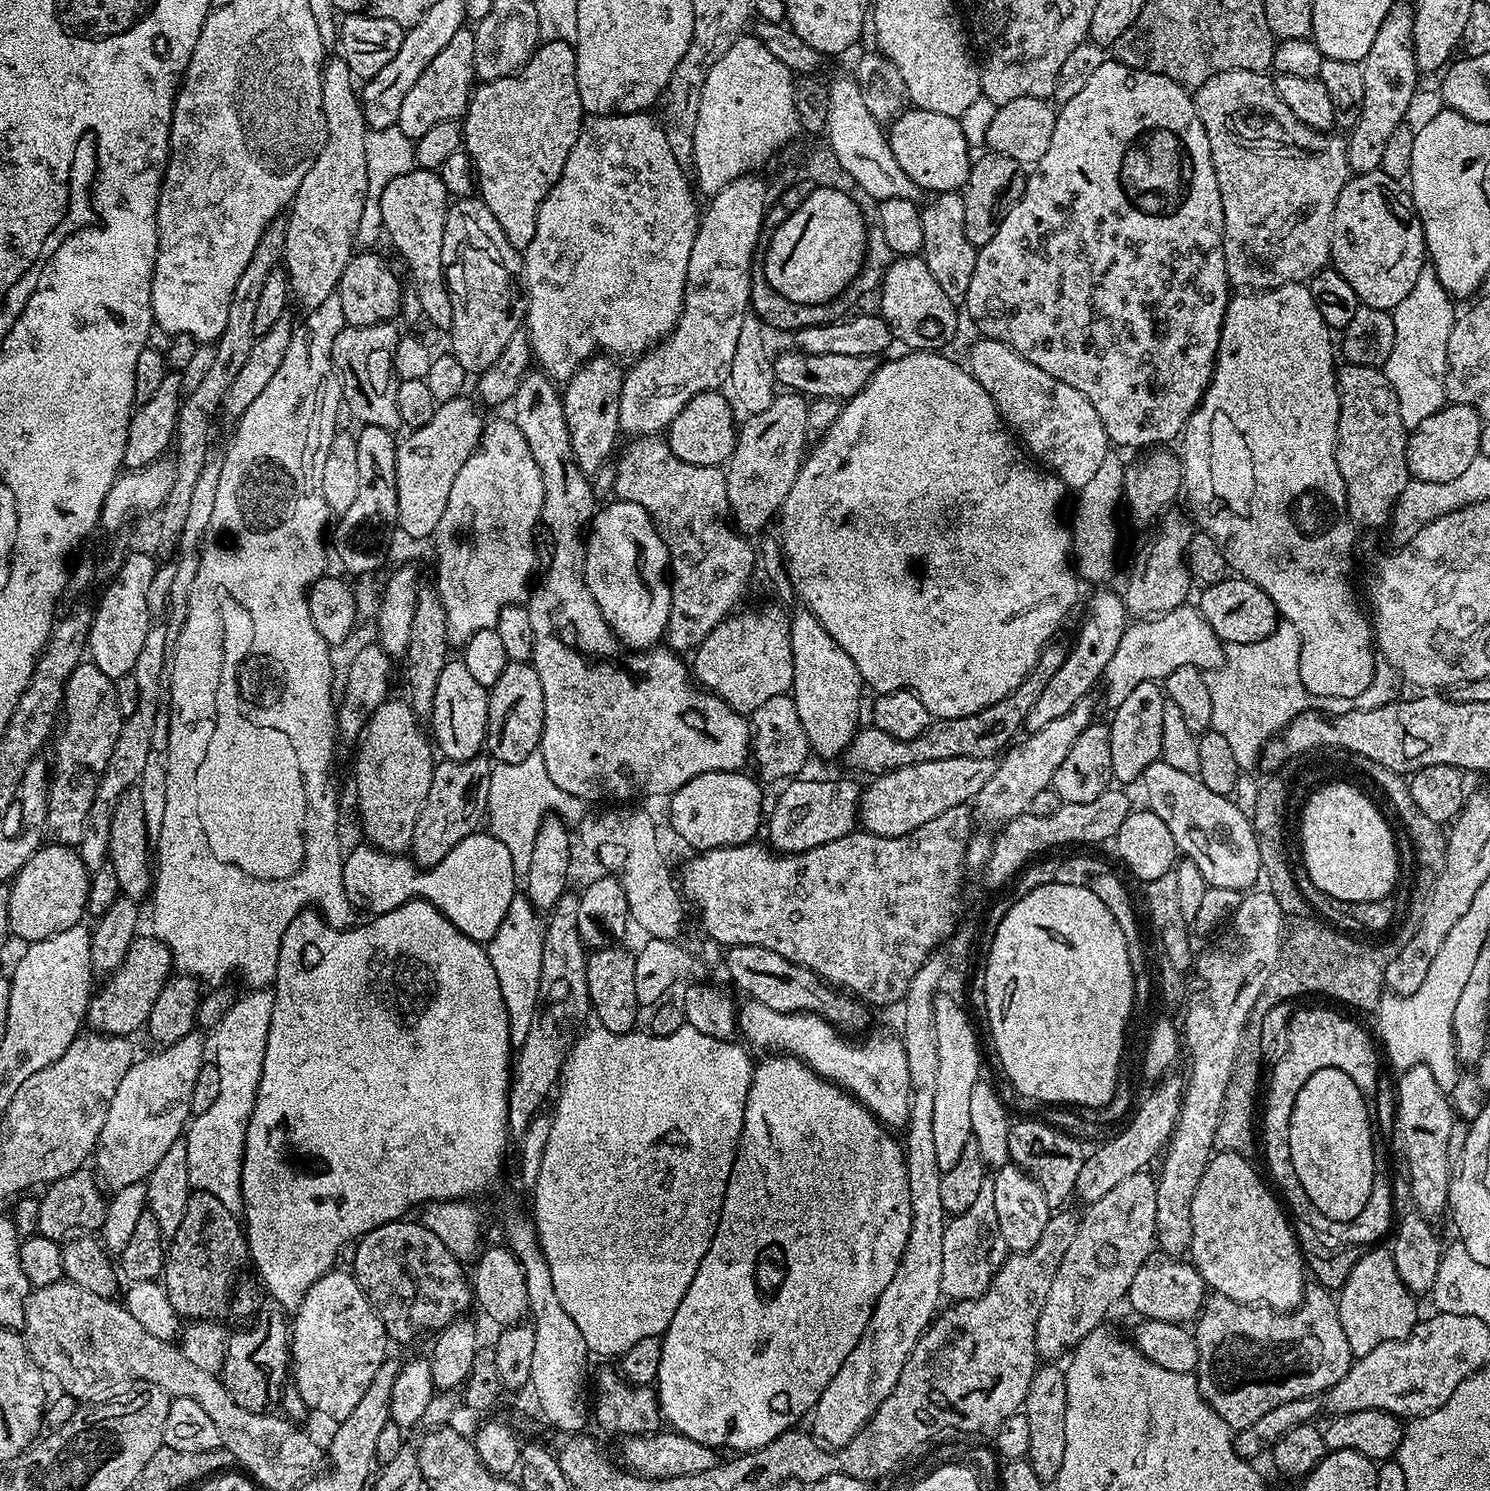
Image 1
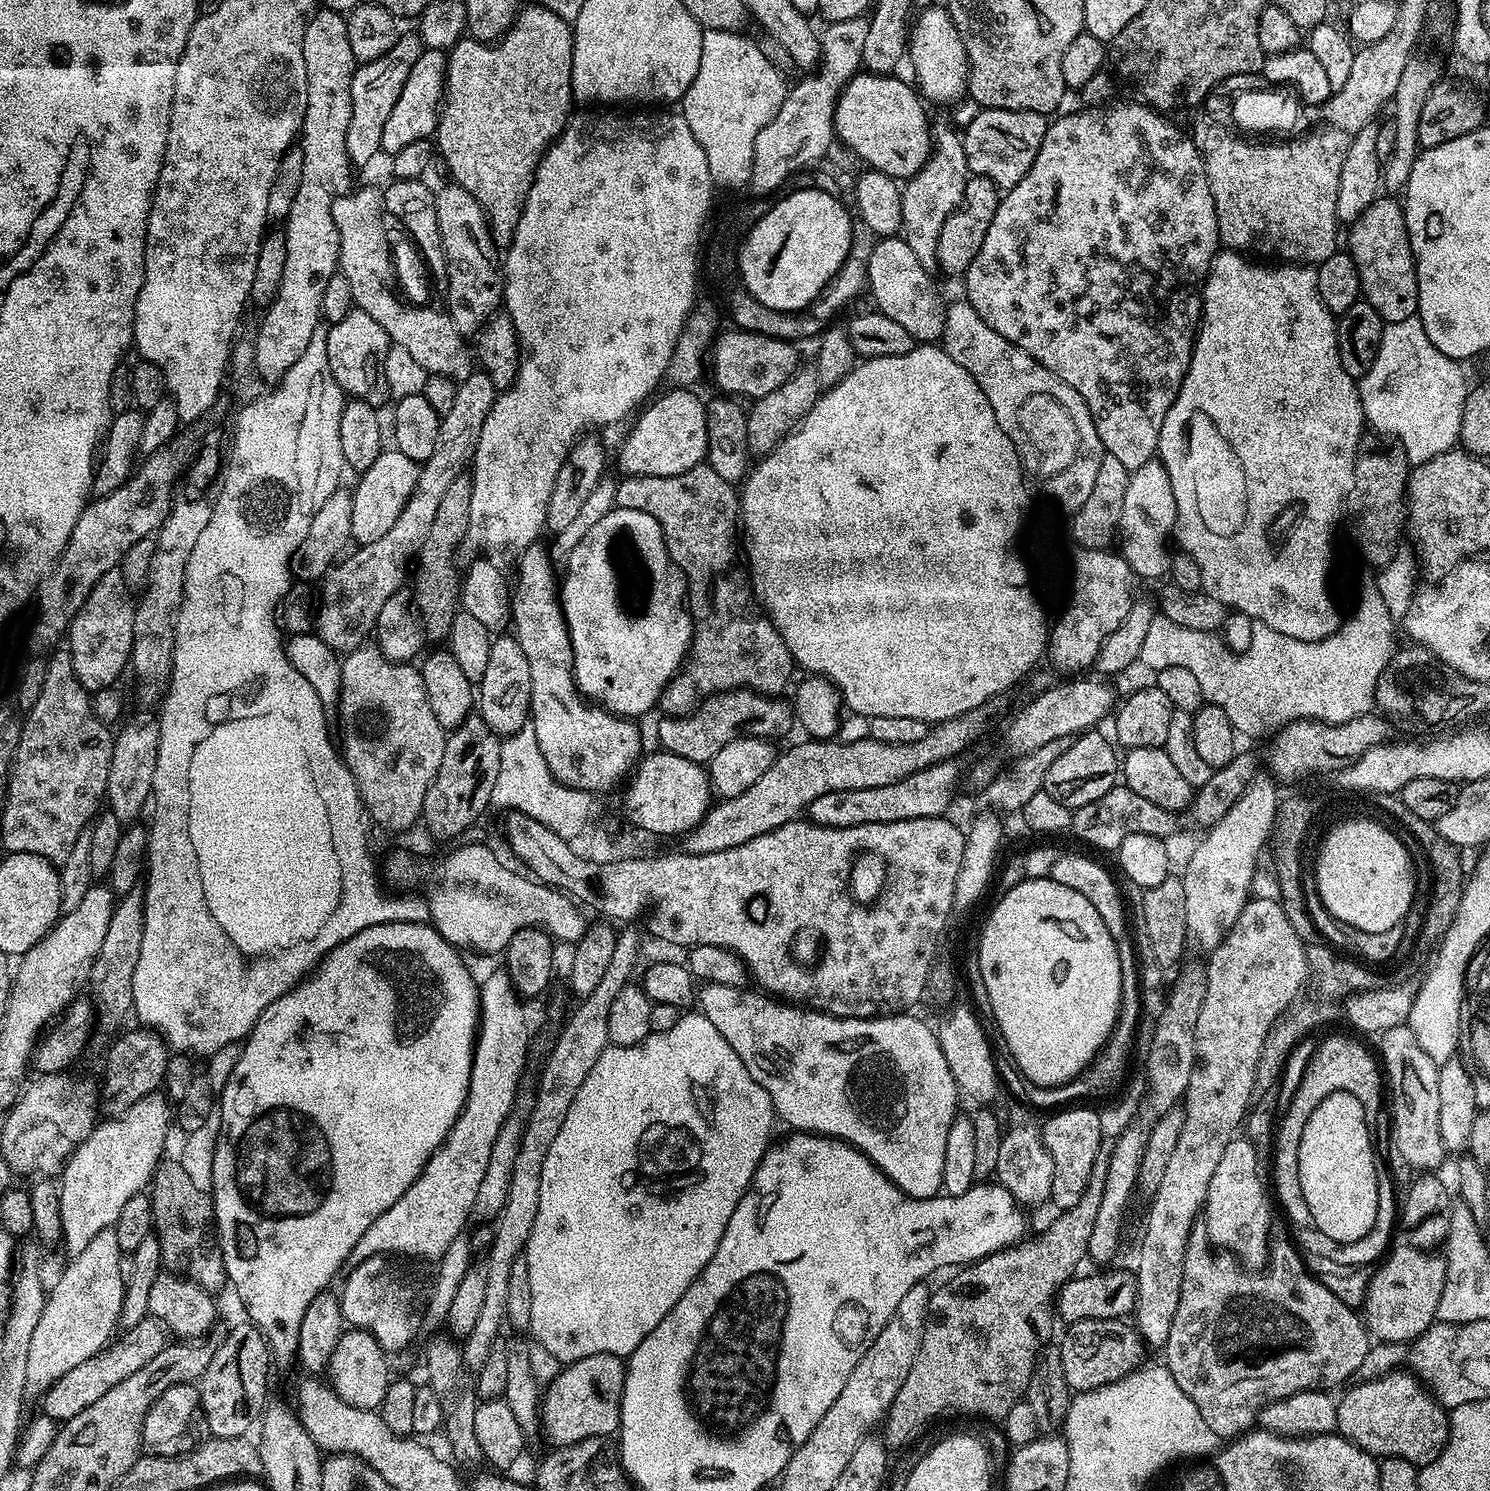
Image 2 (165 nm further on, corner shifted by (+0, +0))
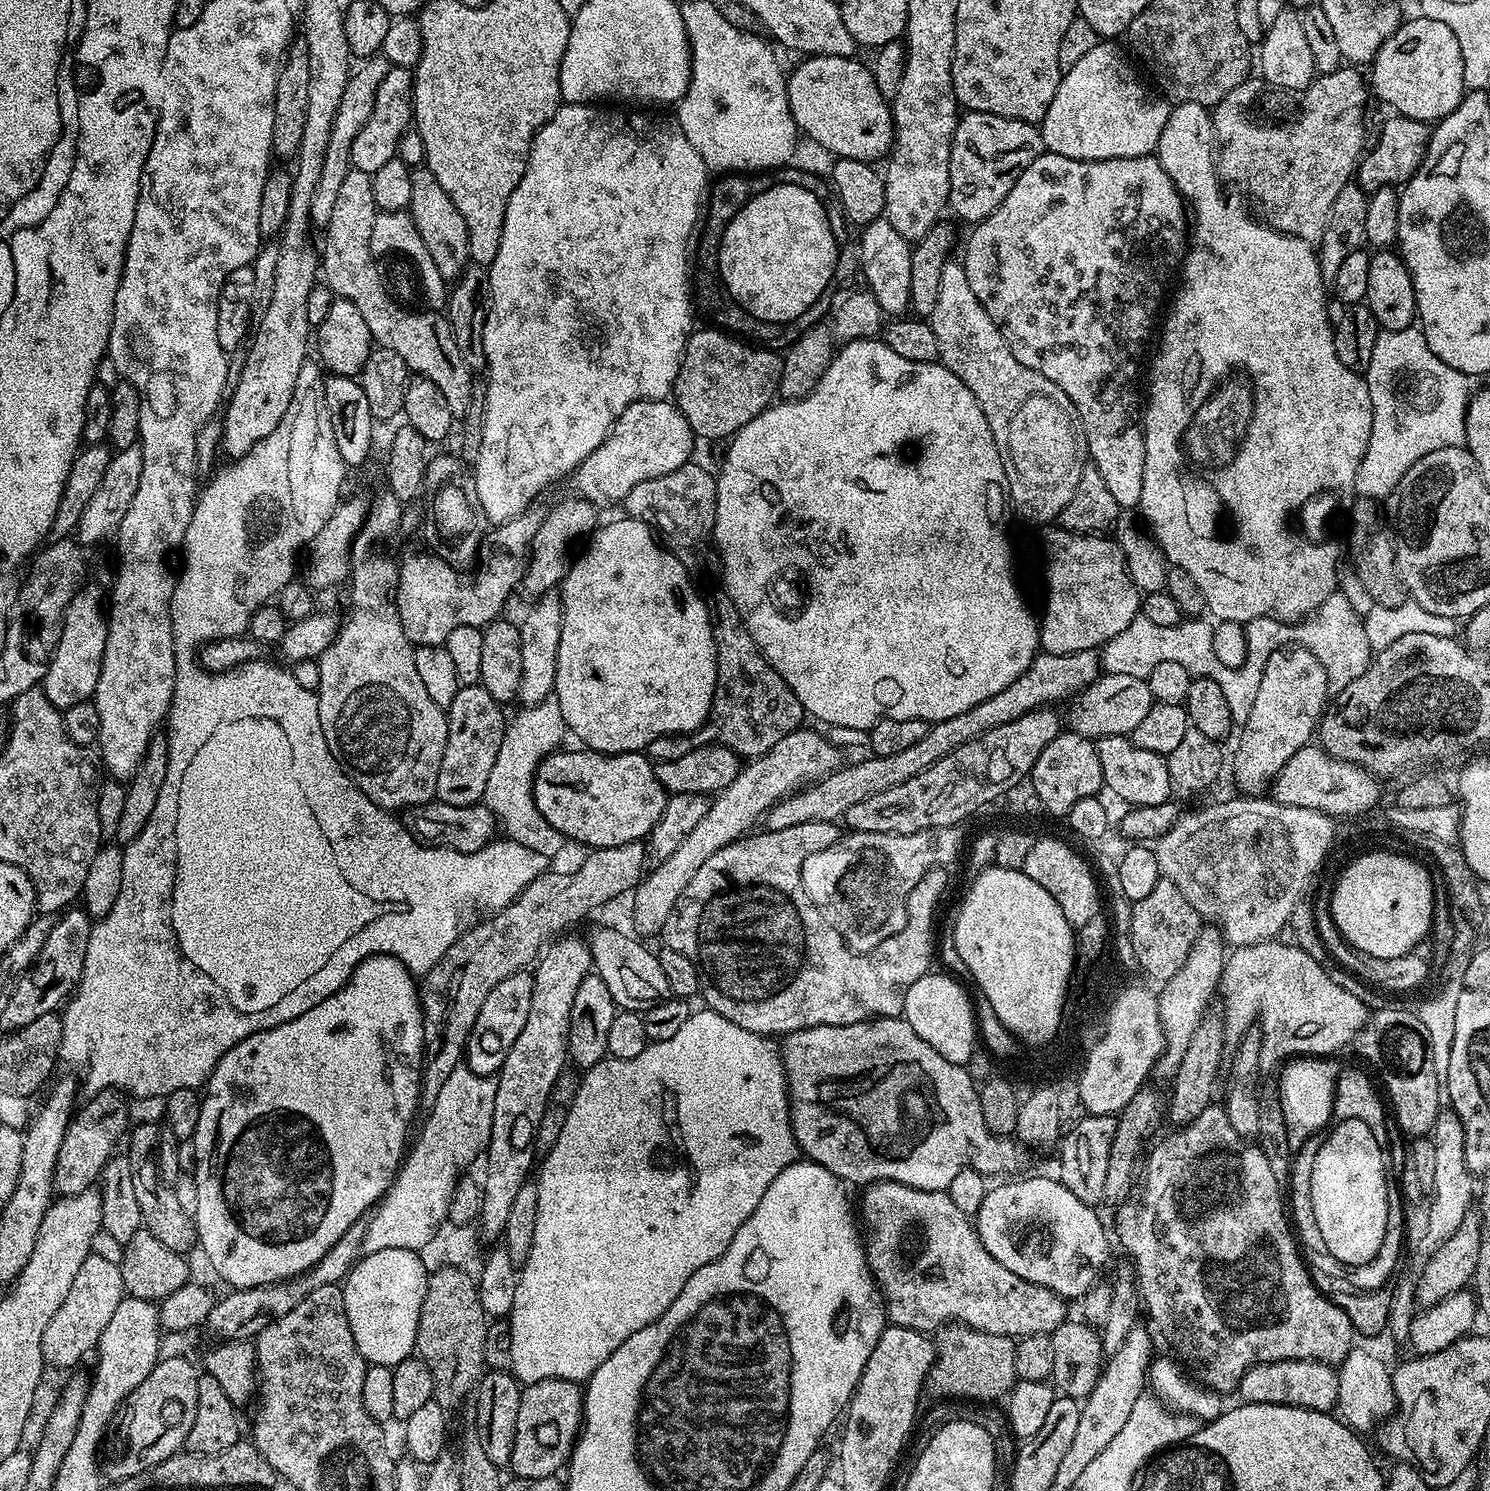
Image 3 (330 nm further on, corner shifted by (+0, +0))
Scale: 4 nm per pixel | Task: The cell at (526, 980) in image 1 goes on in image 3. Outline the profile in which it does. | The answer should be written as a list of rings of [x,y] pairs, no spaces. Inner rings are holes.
[[[467,1066],[456,1068],[446,1078],[396,1179],[367,1221],[366,1238],[362,1238],[363,1255],[378,1254],[378,1250],[419,1250],[447,1221],[457,1182],[479,1156],[481,1159],[490,1142],[495,1093],[493,1077],[474,1074]]]

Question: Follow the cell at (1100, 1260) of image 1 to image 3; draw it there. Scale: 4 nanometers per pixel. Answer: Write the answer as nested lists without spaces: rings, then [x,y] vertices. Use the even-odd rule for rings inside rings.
[[[1206,1014],[1203,1016],[1198,1022],[1198,1030],[1194,1030],[1194,1038],[1190,1038],[1190,1047],[1186,1050],[1186,1055],[1177,1066],[1175,1076],[1170,1080],[1172,1096],[1170,1092],[1166,1104],[1166,1120],[1169,1125],[1172,1123],[1172,1126],[1183,1126],[1194,1122],[1194,1118],[1198,1118],[1198,1114],[1202,1114],[1202,1110],[1206,1110],[1212,1105],[1215,1097],[1212,1095],[1216,1092],[1216,1079],[1220,1076],[1220,1063],[1224,1060],[1224,1044],[1226,1045],[1226,1037],[1223,1019],[1219,1015]]]

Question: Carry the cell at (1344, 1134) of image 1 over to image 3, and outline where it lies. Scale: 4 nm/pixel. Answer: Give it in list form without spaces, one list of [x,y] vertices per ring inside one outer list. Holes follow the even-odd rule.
[[[1349,1116],[1336,1123],[1331,1125],[1330,1131],[1332,1130],[1332,1133],[1330,1133],[1324,1141],[1322,1139],[1319,1141],[1316,1156],[1312,1160],[1312,1169],[1310,1170],[1310,1202],[1314,1202],[1314,1222],[1318,1222],[1318,1230],[1322,1234],[1322,1242],[1324,1243],[1324,1251],[1334,1254],[1334,1258],[1338,1258],[1338,1262],[1341,1266],[1371,1264],[1378,1254],[1378,1248],[1382,1246],[1382,1240],[1386,1238],[1386,1222],[1388,1221],[1388,1186],[1390,1177],[1388,1177],[1388,1168],[1384,1165],[1385,1145],[1378,1138],[1374,1138],[1374,1130],[1370,1130],[1370,1126],[1366,1126],[1366,1122],[1360,1119],[1359,1116]]]

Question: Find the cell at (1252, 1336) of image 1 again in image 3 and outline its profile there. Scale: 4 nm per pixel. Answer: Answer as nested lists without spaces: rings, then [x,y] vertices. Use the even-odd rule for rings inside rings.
[[[1216,1102],[1206,1110],[1202,1110],[1202,1114],[1194,1118],[1194,1122],[1177,1127],[1165,1140],[1159,1140],[1155,1141],[1157,1144],[1153,1146],[1152,1153],[1150,1148],[1142,1164],[1144,1185],[1140,1188],[1140,1204],[1125,1202],[1115,1209],[1116,1232],[1120,1235],[1121,1246],[1136,1263],[1135,1281],[1138,1283],[1138,1296],[1142,1301],[1143,1311],[1148,1311],[1149,1318],[1160,1327],[1165,1342],[1176,1351],[1175,1359],[1187,1369],[1191,1379],[1210,1392],[1229,1394],[1228,1392],[1235,1393],[1239,1389],[1242,1374],[1246,1374],[1246,1370],[1250,1370],[1256,1364],[1283,1360],[1321,1360],[1322,1363],[1333,1366],[1341,1364],[1354,1347],[1352,1323],[1334,1301],[1325,1293],[1324,1296],[1320,1293],[1319,1286],[1312,1281],[1313,1273],[1298,1247],[1293,1225],[1290,1223],[1285,1193],[1284,1196],[1280,1193],[1280,1180],[1276,1177],[1267,1154],[1256,1145],[1256,1142],[1240,1136],[1238,1130],[1230,1126],[1226,1110]]]

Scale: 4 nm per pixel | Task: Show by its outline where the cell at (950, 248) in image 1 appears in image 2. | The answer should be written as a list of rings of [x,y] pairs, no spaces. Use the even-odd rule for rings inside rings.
[[[951,123],[935,125],[932,128],[933,149],[928,160],[903,185],[902,198],[902,239],[908,243],[910,250],[922,262],[927,272],[935,273],[939,269],[938,238],[946,218],[962,202],[963,191],[970,177],[966,150],[961,133]]]

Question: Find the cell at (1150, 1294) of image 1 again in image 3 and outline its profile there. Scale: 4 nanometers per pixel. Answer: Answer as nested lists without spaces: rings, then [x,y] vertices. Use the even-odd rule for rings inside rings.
[[[878,1180],[875,1184],[867,1185],[863,1189],[864,1197],[858,1200],[858,1220],[862,1225],[862,1239],[864,1241],[864,1253],[868,1259],[868,1268],[876,1279],[876,1287],[880,1289],[880,1295],[884,1298],[884,1310],[887,1319],[897,1328],[913,1328],[925,1334],[935,1333],[944,1327],[945,1324],[953,1322],[958,1324],[969,1324],[971,1328],[977,1328],[988,1334],[998,1334],[999,1336],[1011,1336],[1019,1338],[1030,1334],[1050,1334],[1059,1324],[1063,1324],[1069,1315],[1070,1308],[1066,1305],[1065,1297],[1056,1295],[1046,1286],[1038,1286],[1034,1282],[1026,1282],[1026,1278],[1018,1278],[1011,1270],[1006,1270],[998,1258],[991,1256],[982,1246],[982,1242],[976,1233],[976,1225],[958,1206],[954,1206],[954,1201],[948,1197],[947,1191],[935,1192],[934,1190],[918,1190],[914,1186],[906,1186],[902,1182],[893,1180]]]

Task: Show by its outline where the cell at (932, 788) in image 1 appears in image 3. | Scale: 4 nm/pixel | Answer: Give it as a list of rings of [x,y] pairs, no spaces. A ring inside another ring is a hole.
[[[1103,673],[1071,701],[1072,706],[1068,716],[1066,712],[1066,722],[1071,731],[1091,740],[1110,736],[1128,736],[1131,735],[1134,727],[1146,718],[1153,703],[1145,679],[1138,679],[1128,674]]]

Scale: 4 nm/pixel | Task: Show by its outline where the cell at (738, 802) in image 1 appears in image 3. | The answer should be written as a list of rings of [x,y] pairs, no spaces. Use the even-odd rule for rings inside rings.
[[[591,750],[564,751],[551,752],[536,767],[532,793],[538,806],[538,814],[542,814],[542,818],[546,818],[549,826],[560,833],[561,837],[576,841],[592,850],[622,846],[635,840],[643,841],[651,833],[658,818],[662,818],[662,810],[669,798],[662,782],[658,782],[653,761],[644,752],[623,752],[605,756],[603,752]]]

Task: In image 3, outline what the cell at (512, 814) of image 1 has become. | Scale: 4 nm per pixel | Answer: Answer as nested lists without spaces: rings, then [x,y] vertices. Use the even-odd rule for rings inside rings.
[[[553,694],[542,702],[519,710],[521,712],[513,720],[511,717],[507,721],[502,746],[490,769],[490,779],[486,782],[482,803],[495,814],[496,823],[507,839],[553,858],[560,850],[562,837],[549,826],[546,818],[542,818],[542,814],[538,814],[532,793],[532,780],[536,777],[536,767],[563,745],[560,743],[566,737],[566,725],[562,718],[562,706],[558,706],[558,698]]]

